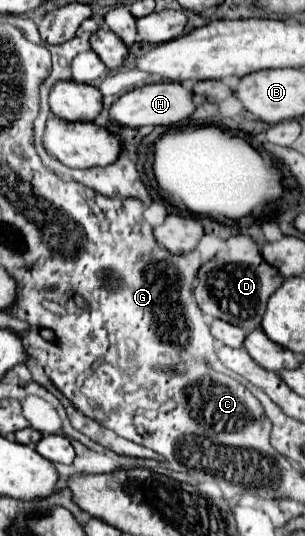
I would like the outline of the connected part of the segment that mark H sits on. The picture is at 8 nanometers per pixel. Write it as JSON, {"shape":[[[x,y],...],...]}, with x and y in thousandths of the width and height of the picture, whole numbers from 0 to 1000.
{"shape":[[[531,153],[531,157],[485,157],[466,164],[439,164],[393,179],[361,198],[361,228],[420,235],[420,239],[466,239],[466,235],[564,235],[590,224],[616,220],[636,209],[630,172],[597,164],[584,153]]]}

